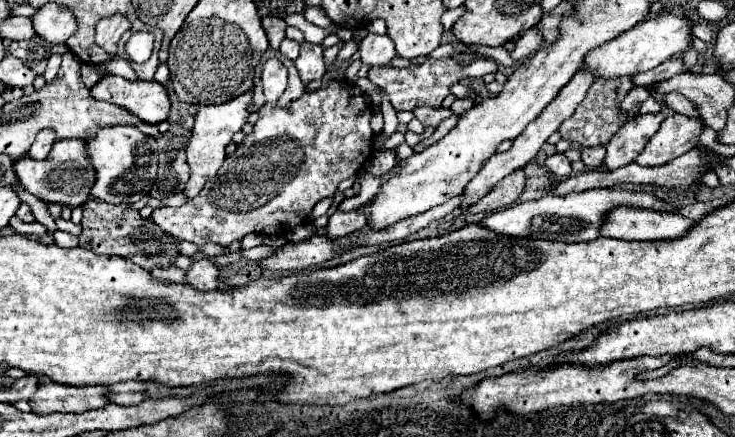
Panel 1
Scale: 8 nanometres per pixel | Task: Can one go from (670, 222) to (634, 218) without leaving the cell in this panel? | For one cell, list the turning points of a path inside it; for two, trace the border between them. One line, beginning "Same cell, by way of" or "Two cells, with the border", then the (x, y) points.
Same cell, by way of (661, 229), (641, 222)

